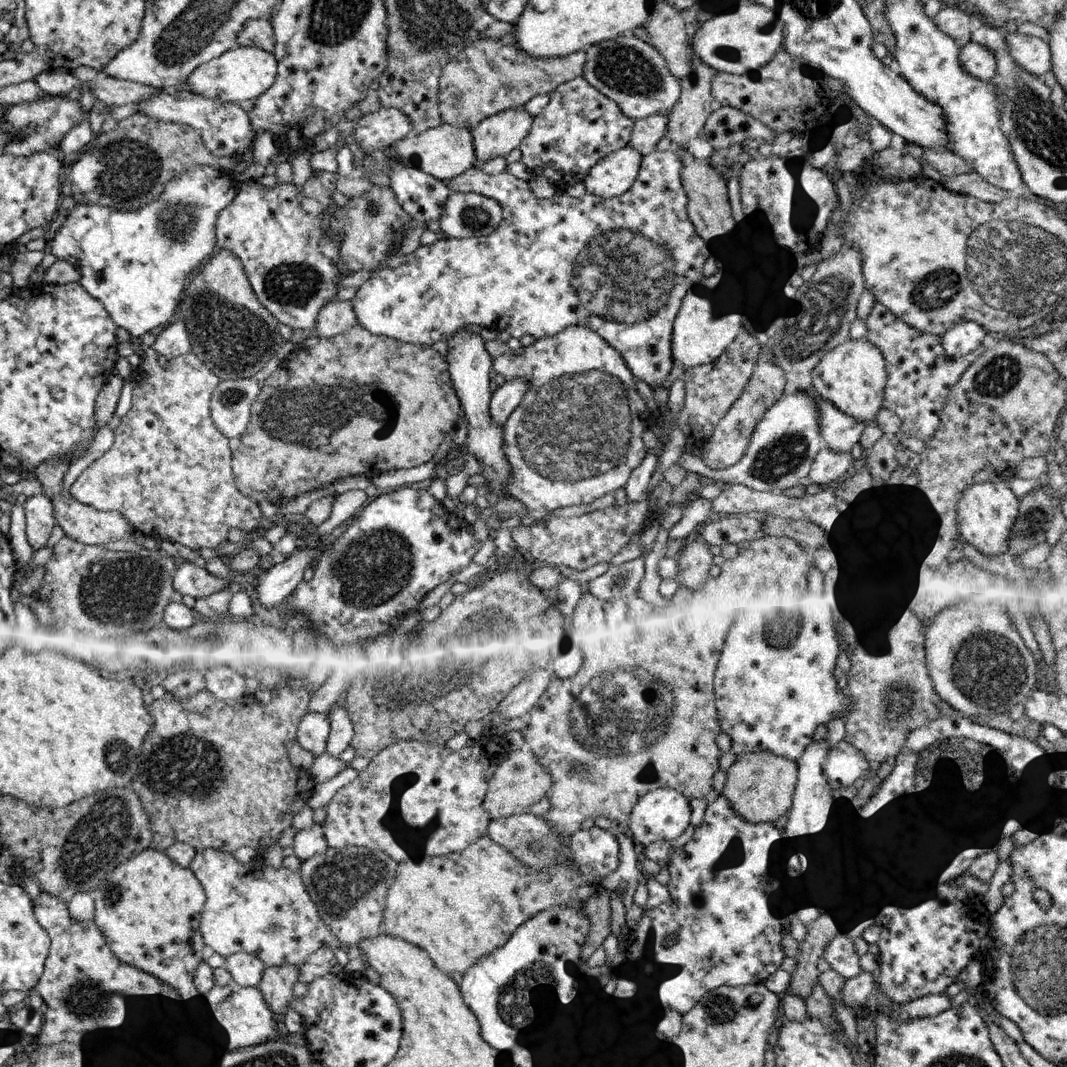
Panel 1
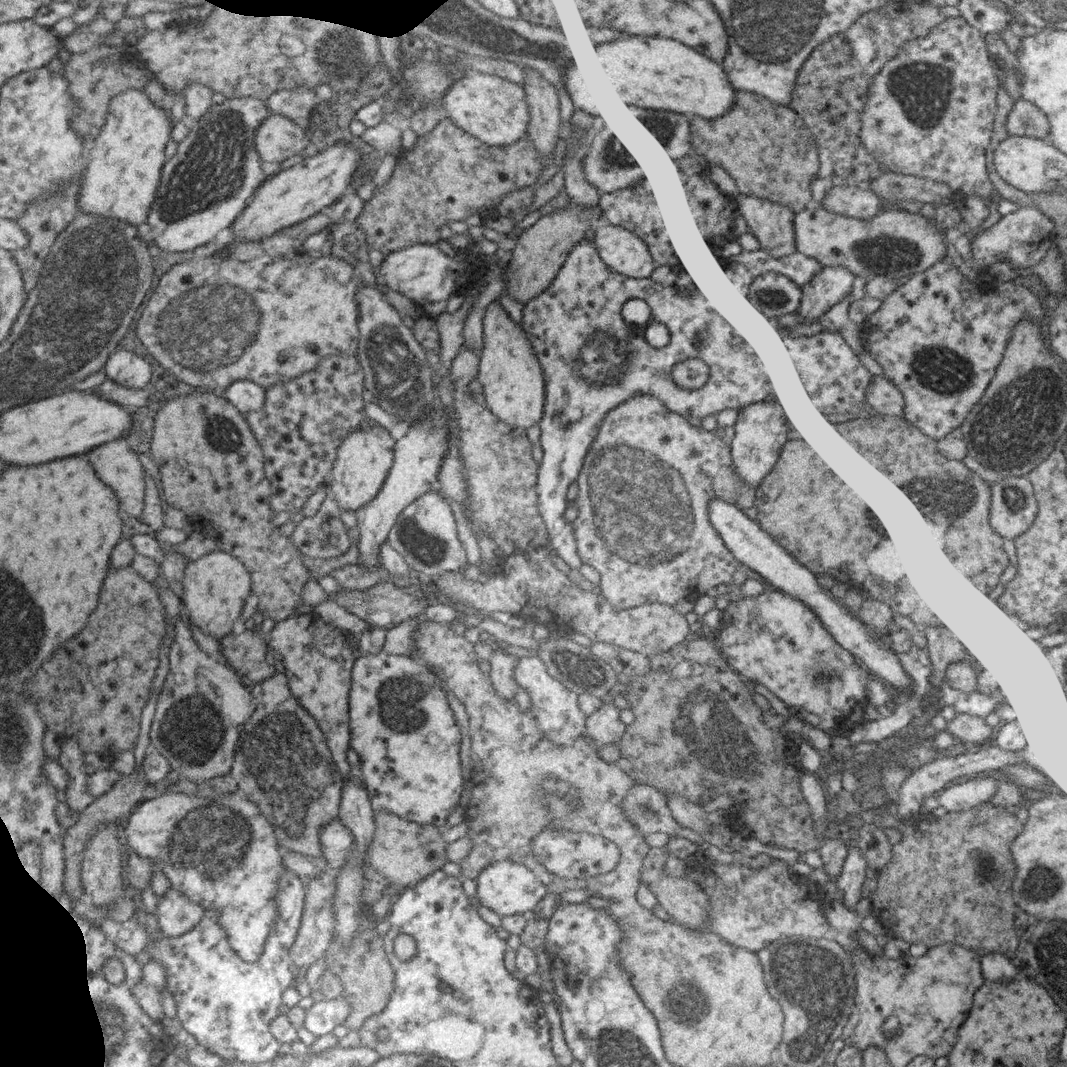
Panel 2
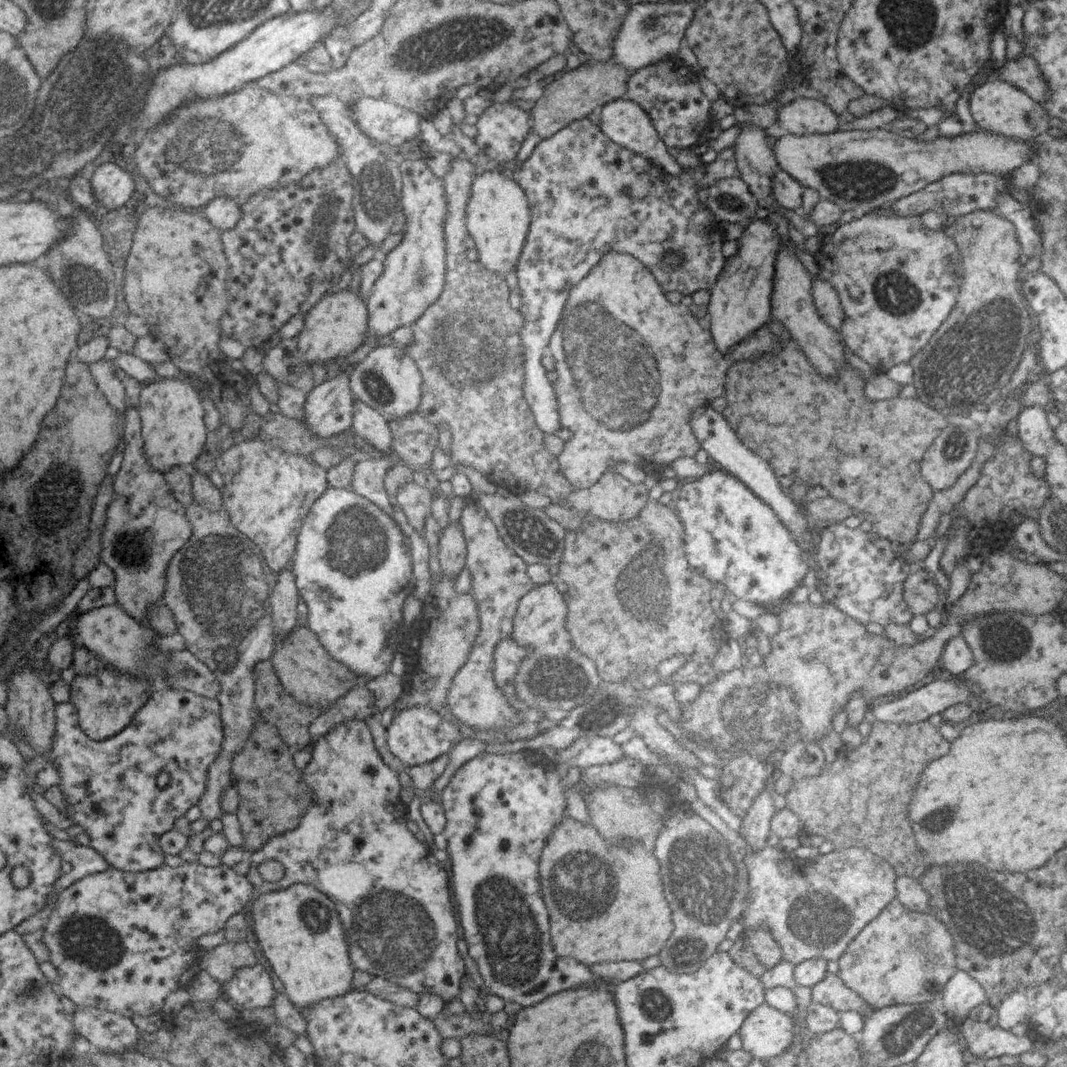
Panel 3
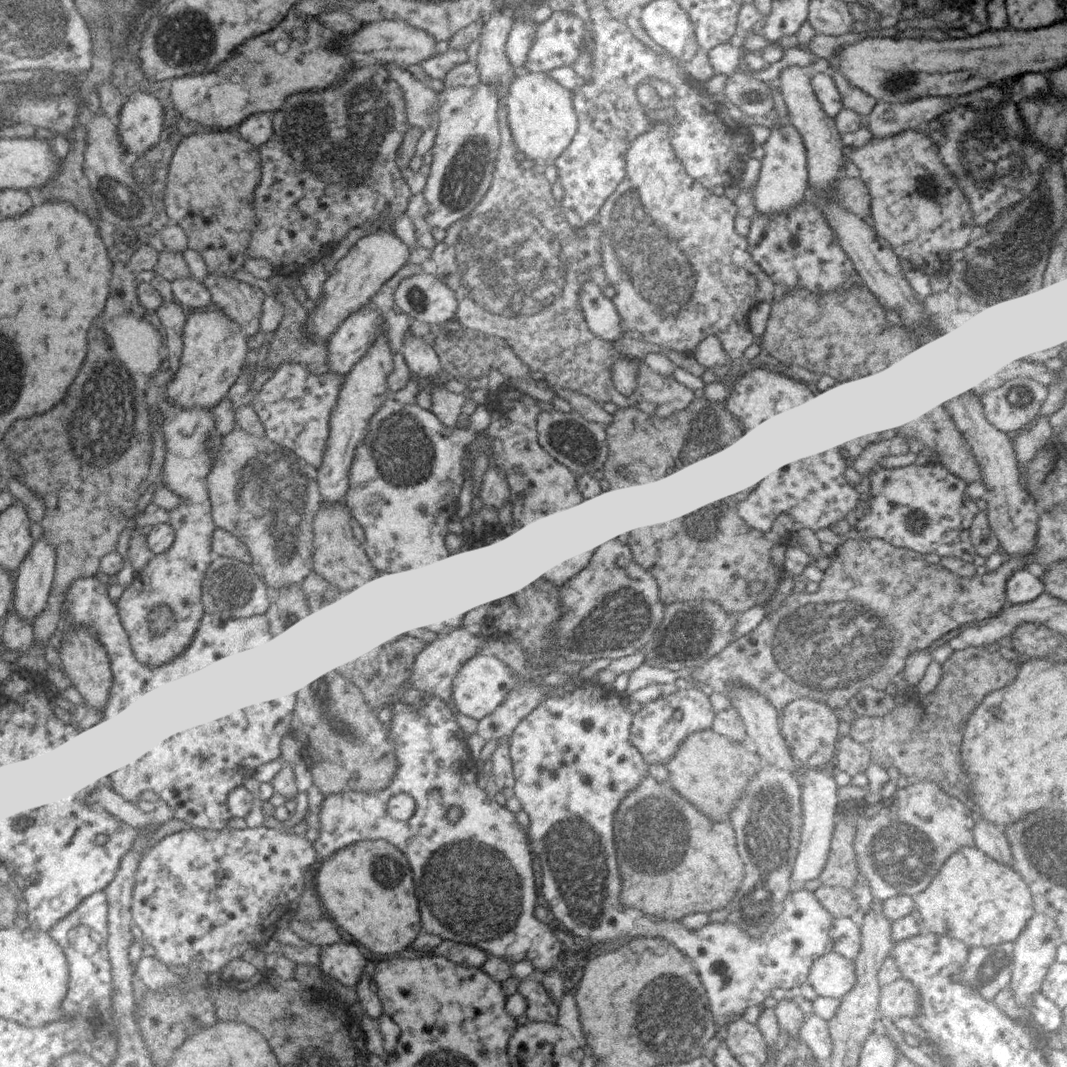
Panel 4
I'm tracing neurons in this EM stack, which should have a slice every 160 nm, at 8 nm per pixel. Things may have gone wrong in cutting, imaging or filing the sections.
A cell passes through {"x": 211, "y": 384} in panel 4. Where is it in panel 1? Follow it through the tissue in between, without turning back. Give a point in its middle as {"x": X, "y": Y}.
{"x": 986, "y": 512}

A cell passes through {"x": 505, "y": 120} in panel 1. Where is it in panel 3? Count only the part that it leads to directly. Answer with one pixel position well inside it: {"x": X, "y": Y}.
{"x": 757, "y": 164}

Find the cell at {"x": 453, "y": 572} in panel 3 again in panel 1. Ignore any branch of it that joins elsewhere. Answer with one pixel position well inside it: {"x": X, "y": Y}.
{"x": 695, "y": 563}

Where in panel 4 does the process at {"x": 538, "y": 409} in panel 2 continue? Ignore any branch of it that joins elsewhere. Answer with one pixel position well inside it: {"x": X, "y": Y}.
{"x": 541, "y": 115}

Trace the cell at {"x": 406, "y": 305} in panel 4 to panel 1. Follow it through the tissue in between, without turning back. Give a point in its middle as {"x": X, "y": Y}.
{"x": 786, "y": 441}

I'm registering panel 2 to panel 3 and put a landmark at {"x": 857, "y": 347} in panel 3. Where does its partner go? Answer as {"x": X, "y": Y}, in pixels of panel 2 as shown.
{"x": 906, "y": 424}

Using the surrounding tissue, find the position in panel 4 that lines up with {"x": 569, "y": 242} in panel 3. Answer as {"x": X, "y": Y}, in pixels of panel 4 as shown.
{"x": 607, "y": 147}

